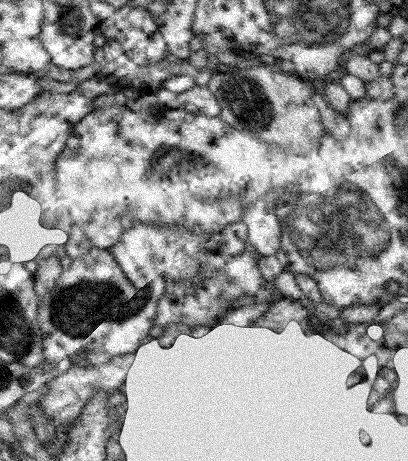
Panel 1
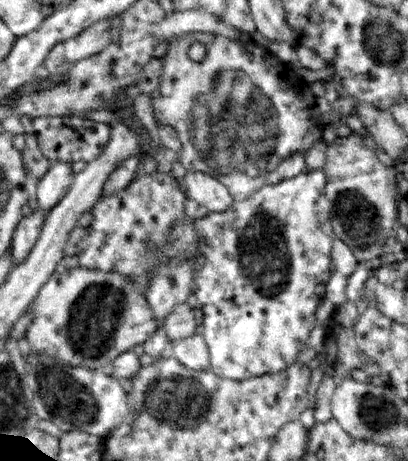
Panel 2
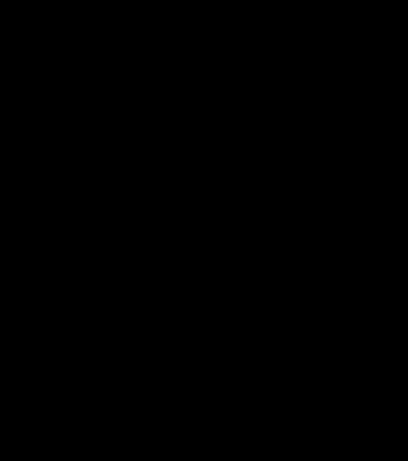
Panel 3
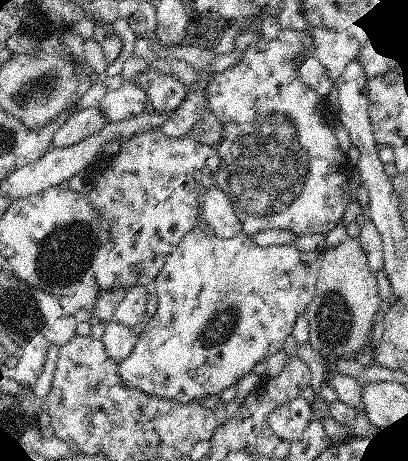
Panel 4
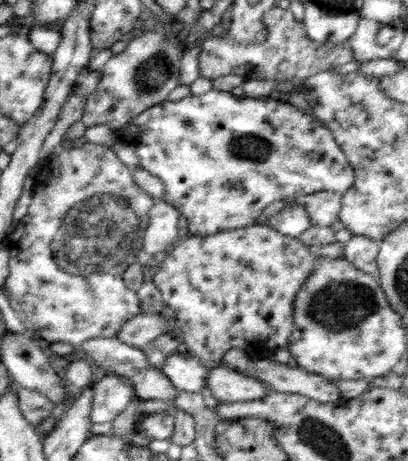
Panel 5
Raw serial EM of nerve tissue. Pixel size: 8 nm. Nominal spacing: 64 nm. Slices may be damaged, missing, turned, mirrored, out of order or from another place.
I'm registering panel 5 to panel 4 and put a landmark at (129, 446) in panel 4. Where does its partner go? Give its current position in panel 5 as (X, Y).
(386, 121)

